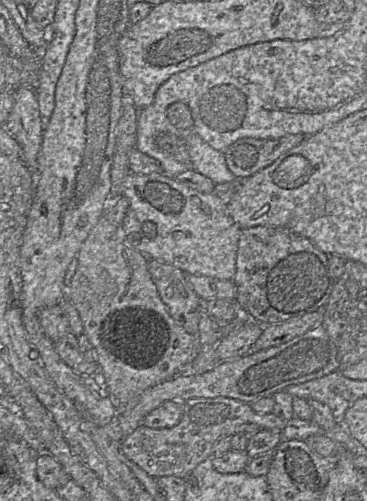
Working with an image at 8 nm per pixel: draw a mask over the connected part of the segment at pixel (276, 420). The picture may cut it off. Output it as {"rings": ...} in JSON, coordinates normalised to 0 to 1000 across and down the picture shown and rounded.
{"rings":[[[616,792],[526,794],[496,802],[496,830],[488,844],[474,852],[414,856],[381,848],[349,872],[330,880],[332,904],[417,954],[444,950],[510,954],[542,924],[572,910],[580,890],[597,876],[629,872],[646,864],[684,868],[711,858],[766,860],[774,850],[774,840],[744,824],[703,826],[684,816],[681,806]]]}

